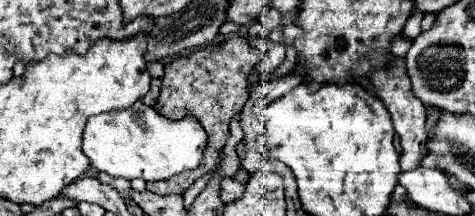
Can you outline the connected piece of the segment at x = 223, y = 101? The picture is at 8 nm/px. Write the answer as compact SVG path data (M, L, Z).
M230 35L218 45L208 45L204 49L190 53L188 57L178 57L174 61L170 61L168 65L164 65L162 91L160 91L156 109L172 121L178 121L188 115L198 119L208 135L208 143L204 149L202 165L198 169L184 171L166 181L150 181L150 183L146 183L148 191L152 191L156 195L170 195L170 193L182 195L198 177L202 177L204 173L208 173L210 169L214 169L218 165L220 151L222 151L226 139L230 137L230 121L242 111L242 107L250 95L246 77L258 65L260 59L262 59L260 49L250 47L238 35Z

